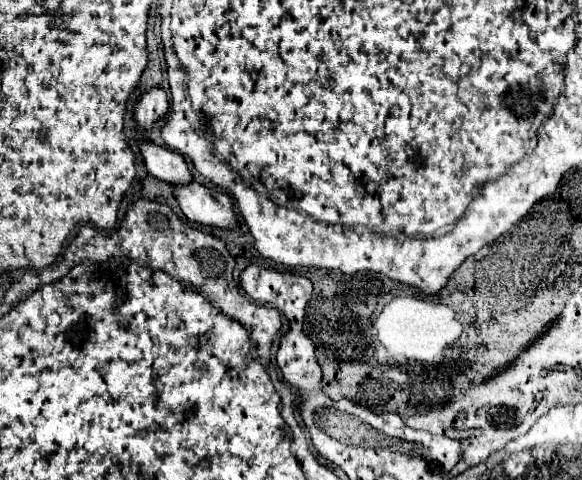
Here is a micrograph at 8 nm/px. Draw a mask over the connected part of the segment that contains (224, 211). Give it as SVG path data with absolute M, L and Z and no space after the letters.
M194 181L188 187L174 187L174 197L188 221L224 229L238 227L232 199L222 191L208 189Z

